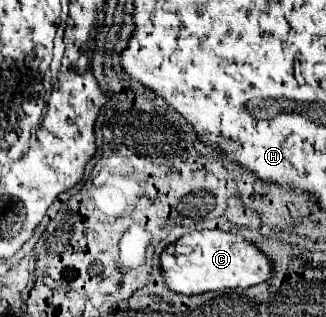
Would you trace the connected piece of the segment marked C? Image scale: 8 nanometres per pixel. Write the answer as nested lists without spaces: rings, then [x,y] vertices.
[[[203,230],[189,232],[177,242],[169,244],[161,256],[161,272],[165,284],[179,294],[203,294],[209,290],[225,288],[249,288],[261,282],[267,282],[273,274],[273,260],[257,248],[257,244],[247,238],[221,232],[221,230]]]

